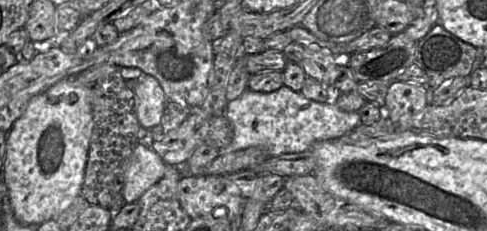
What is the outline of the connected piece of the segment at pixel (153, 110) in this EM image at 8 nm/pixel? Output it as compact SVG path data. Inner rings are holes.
M149 74L137 78L138 85L133 89L139 125L152 129L161 125L165 106L168 102L159 82Z

